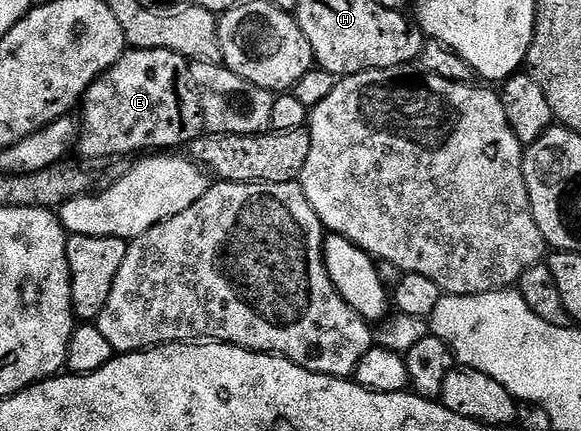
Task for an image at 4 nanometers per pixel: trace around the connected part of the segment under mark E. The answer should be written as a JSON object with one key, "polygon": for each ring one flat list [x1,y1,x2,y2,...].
{"polygon":[[137,47,124,51,123,56,91,84,81,100,82,111,77,151,87,159,115,159,118,155,138,156,156,149,183,149,205,131,199,93,191,82,191,63,169,49]]}

